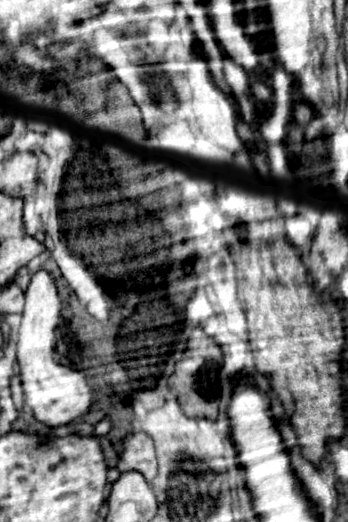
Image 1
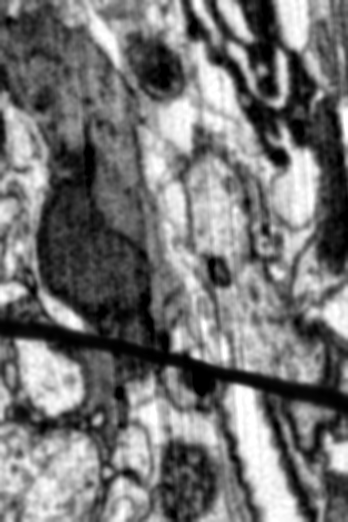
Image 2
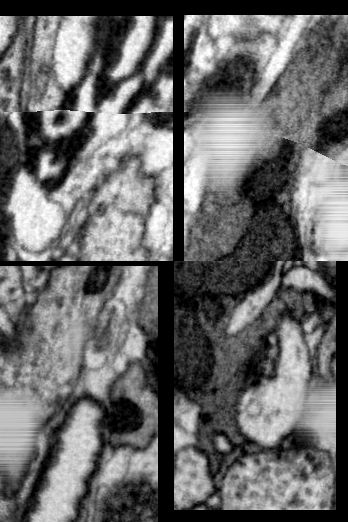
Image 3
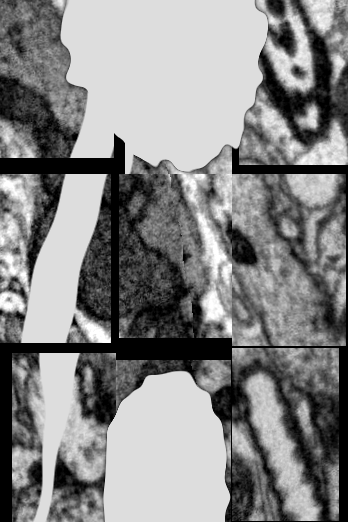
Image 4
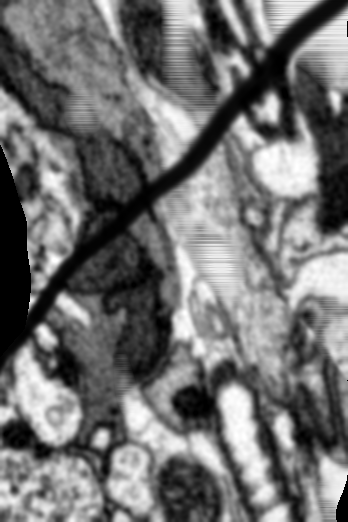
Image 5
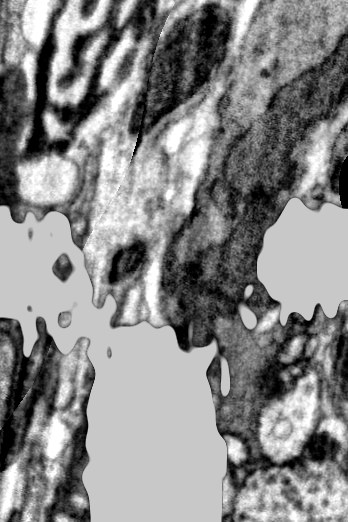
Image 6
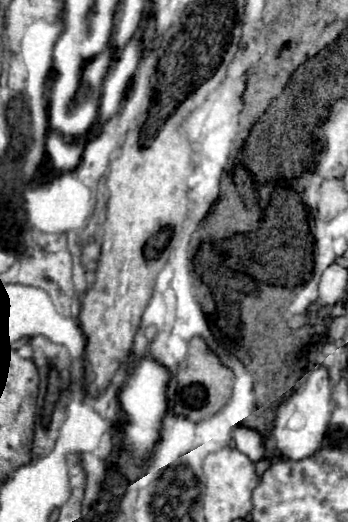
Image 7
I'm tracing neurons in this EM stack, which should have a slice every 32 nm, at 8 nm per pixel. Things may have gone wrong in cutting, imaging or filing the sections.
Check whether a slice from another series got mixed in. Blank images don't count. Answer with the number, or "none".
none

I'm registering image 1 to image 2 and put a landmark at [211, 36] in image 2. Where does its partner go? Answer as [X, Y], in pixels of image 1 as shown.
[211, 58]

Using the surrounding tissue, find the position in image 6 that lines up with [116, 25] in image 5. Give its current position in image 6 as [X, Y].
[229, 44]

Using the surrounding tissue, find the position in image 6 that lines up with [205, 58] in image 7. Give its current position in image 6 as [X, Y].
[191, 72]

